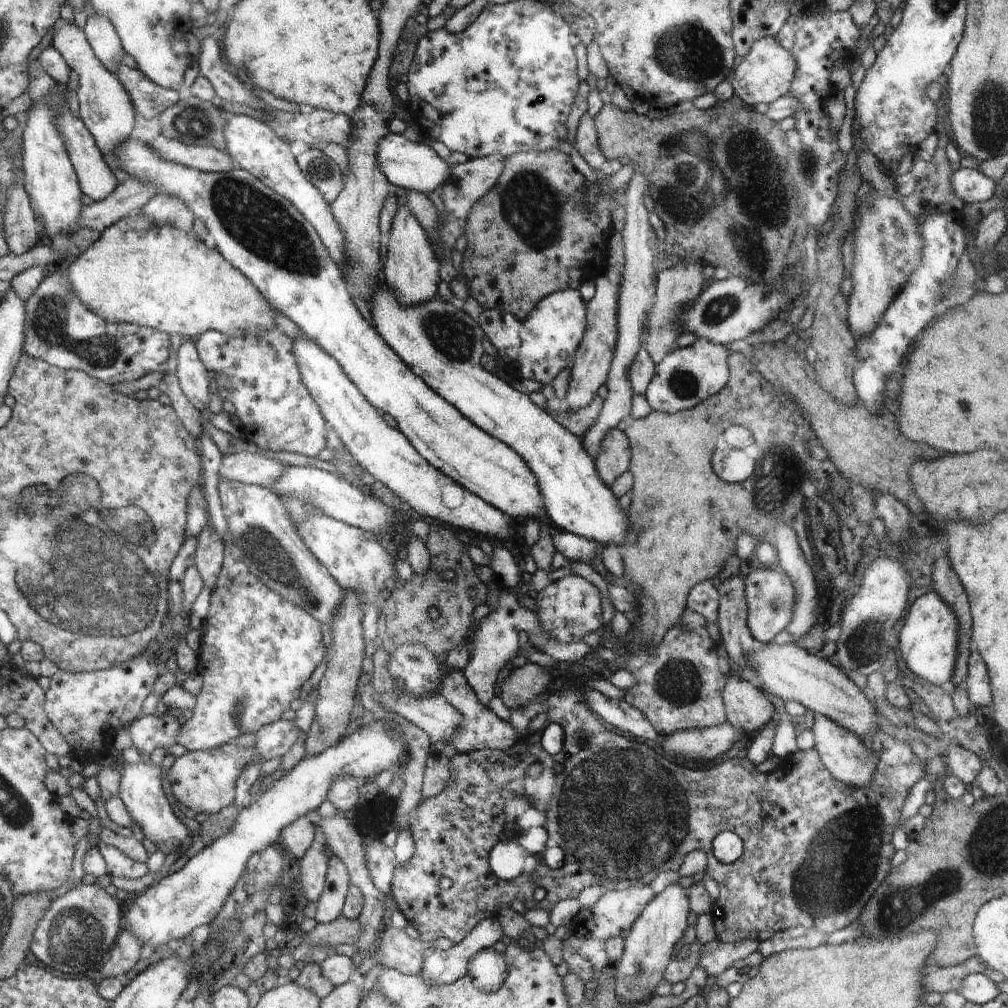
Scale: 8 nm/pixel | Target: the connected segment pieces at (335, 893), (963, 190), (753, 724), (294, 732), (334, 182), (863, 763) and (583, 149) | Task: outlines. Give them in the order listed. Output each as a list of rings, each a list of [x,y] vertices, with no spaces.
[[[333,854],[328,858],[324,891],[316,904],[315,920],[318,923],[330,923],[341,916],[350,886],[347,869]]]
[[[965,167],[954,170],[950,186],[954,196],[965,205],[980,204],[984,200],[989,200],[998,190],[997,184],[982,171]]]
[[[728,678],[722,693],[727,722],[753,736],[774,718],[775,709],[756,683]]]
[[[281,719],[250,733],[256,738],[255,750],[259,751],[262,760],[266,762],[283,757],[297,741],[300,730],[294,722]]]
[[[313,147],[302,152],[296,158],[296,162],[302,168],[306,178],[318,188],[326,202],[328,204],[335,202],[341,194],[342,184],[346,184],[346,180],[342,180],[342,174],[336,166],[335,159]]]
[[[817,713],[813,714],[811,731],[814,733],[816,741],[814,749],[818,752],[823,766],[831,772],[835,779],[856,789],[866,787],[869,784],[875,774],[876,758],[873,756],[870,758],[870,752],[863,744],[863,740],[840,727],[838,723]]]
[[[588,114],[580,120],[574,146],[592,171],[606,171],[608,159],[599,146],[595,125]]]

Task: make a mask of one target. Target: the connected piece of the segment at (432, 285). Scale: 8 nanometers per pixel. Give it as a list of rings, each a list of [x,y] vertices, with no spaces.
[[[398,188],[394,192],[399,200],[399,208],[391,225],[384,276],[392,294],[395,294],[404,307],[412,307],[434,301],[436,292],[438,292],[438,280],[441,279],[438,278],[438,262],[436,262],[427,232],[423,230],[422,224],[406,207],[407,192],[406,189]]]

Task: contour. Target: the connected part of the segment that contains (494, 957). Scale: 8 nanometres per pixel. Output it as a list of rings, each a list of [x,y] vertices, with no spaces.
[[[493,947],[477,953],[467,967],[474,986],[486,993],[497,992],[507,981],[507,962]]]

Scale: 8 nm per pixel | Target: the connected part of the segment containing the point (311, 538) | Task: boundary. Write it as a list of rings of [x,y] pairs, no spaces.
[[[313,513],[309,518],[298,521],[295,532],[312,555],[322,564],[337,584],[344,589],[356,589],[363,594],[364,635],[368,641],[376,638],[376,616],[378,616],[378,592],[386,580],[396,576],[396,568],[386,550],[374,540],[372,533],[362,531],[338,519],[322,513]]]

